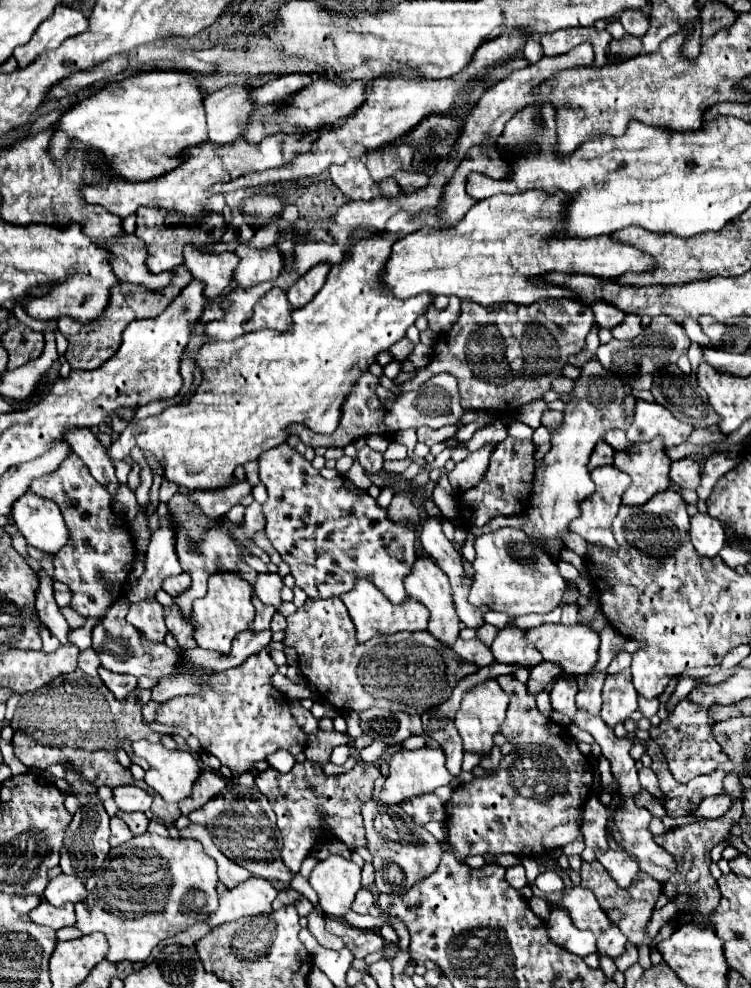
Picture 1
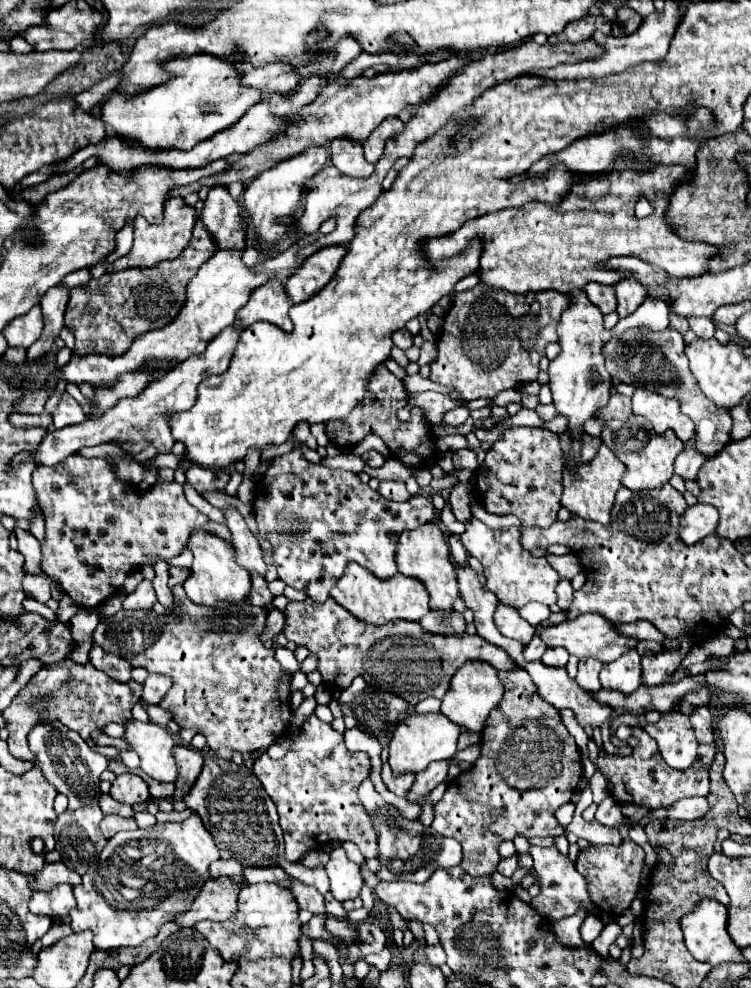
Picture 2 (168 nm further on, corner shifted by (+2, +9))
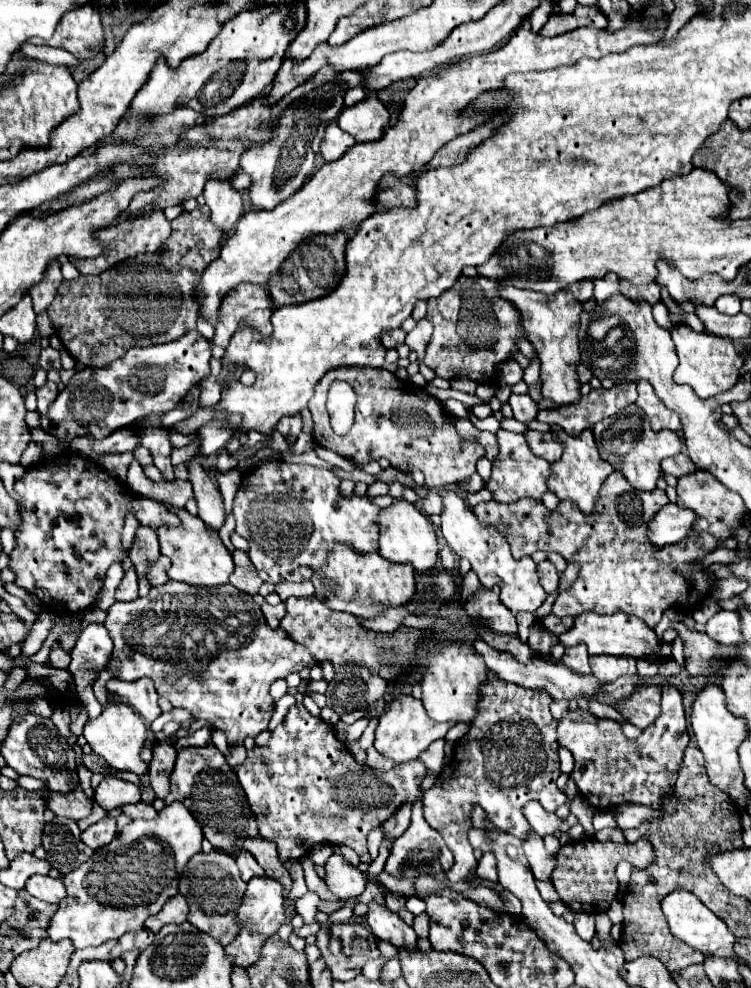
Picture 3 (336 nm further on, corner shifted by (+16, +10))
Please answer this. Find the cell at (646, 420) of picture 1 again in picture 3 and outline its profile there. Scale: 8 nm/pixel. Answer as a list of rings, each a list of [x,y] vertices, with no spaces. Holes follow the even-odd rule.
[[[638,381],[638,401],[636,405],[650,417],[652,429],[654,431],[662,431],[662,429],[672,429],[678,431],[680,429],[680,417],[670,411],[660,397],[656,397],[652,385],[648,381]]]

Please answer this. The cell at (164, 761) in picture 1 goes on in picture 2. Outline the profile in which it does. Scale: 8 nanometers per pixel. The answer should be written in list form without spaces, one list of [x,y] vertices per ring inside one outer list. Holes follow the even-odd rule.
[[[130,720],[124,724],[124,738],[132,744],[134,752],[140,756],[140,768],[158,782],[176,782],[178,764],[174,762],[176,740],[172,734],[158,724],[144,724]]]

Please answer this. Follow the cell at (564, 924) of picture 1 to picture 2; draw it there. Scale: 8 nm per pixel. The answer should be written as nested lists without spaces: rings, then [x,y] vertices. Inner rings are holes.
[[[588,916],[588,918],[584,918],[584,922],[580,926],[580,936],[586,944],[590,944],[602,932],[602,928],[604,928],[604,924],[596,916]]]

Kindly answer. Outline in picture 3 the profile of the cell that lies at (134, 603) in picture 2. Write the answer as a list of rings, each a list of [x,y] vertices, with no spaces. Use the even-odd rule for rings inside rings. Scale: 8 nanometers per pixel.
[[[128,569],[118,591],[116,591],[116,599],[118,601],[132,601],[138,597],[138,577],[134,569]]]

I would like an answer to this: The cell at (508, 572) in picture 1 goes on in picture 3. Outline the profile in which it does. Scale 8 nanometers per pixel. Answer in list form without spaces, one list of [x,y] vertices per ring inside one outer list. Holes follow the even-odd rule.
[[[442,491],[440,495],[444,501],[444,511],[440,515],[442,517],[442,533],[444,533],[444,539],[448,541],[448,545],[454,549],[454,553],[458,557],[466,557],[470,561],[472,569],[476,571],[476,575],[480,577],[480,583],[484,587],[492,589],[496,585],[500,589],[502,603],[512,613],[518,613],[518,611],[534,613],[546,599],[546,593],[538,583],[536,563],[530,557],[514,559],[506,537],[502,533],[498,533],[496,529],[480,525],[476,515],[472,513],[472,509],[466,505],[464,497],[460,497],[454,491]]]

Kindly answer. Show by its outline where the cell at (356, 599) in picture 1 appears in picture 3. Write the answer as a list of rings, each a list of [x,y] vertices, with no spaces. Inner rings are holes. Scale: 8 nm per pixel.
[[[332,545],[328,565],[310,579],[316,587],[316,599],[334,611],[346,611],[356,617],[376,617],[384,609],[370,609],[374,603],[402,607],[414,593],[414,569],[408,563],[394,565],[380,557],[378,551],[356,553],[350,545]]]

